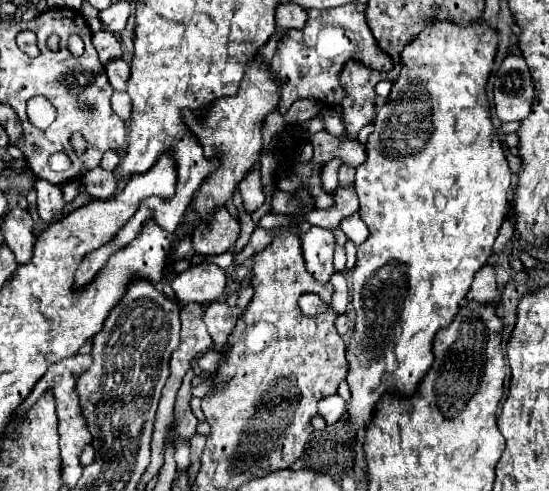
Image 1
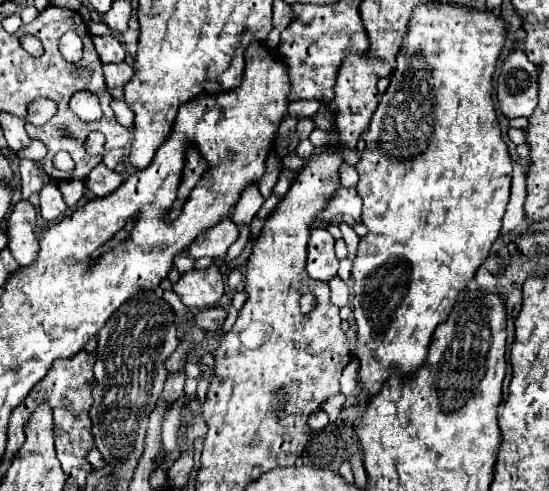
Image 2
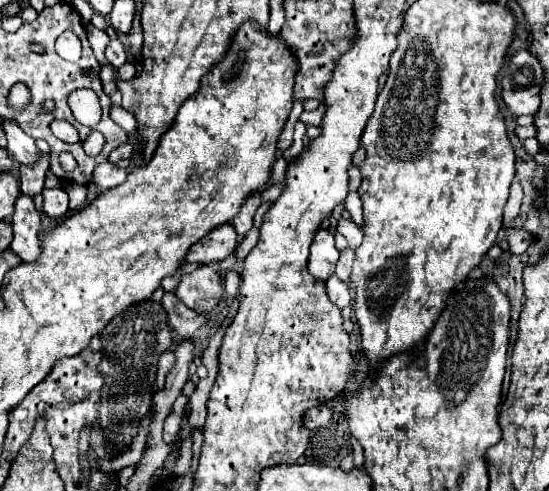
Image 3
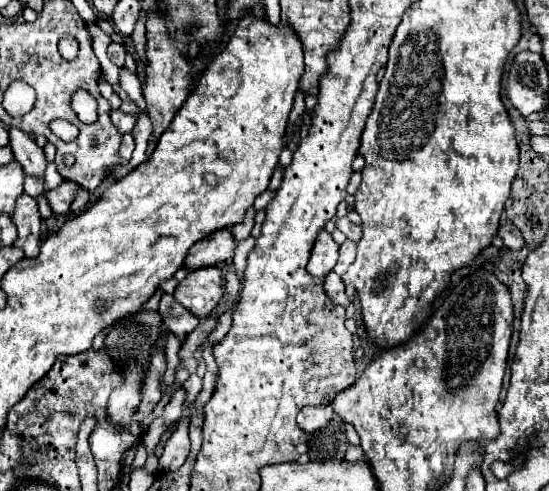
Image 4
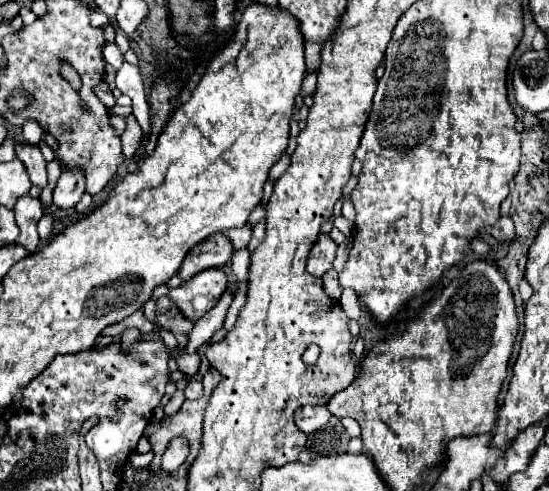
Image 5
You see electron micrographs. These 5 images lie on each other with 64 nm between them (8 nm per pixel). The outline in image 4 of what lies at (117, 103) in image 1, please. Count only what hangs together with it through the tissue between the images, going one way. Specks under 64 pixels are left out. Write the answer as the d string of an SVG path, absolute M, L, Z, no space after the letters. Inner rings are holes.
M112 110L110 116L112 116L112 124L116 124L116 128L118 128L122 134L132 132L132 128L136 126L136 116L124 114L122 110Z

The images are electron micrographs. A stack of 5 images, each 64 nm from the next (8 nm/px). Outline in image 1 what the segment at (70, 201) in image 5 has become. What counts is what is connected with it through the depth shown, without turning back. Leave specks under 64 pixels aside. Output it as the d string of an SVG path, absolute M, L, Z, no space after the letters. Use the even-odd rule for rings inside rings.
M36 180L36 192L38 192L38 214L40 214L40 218L44 222L54 220L54 216L58 216L62 212L62 208L66 206L60 186L48 184L46 180Z

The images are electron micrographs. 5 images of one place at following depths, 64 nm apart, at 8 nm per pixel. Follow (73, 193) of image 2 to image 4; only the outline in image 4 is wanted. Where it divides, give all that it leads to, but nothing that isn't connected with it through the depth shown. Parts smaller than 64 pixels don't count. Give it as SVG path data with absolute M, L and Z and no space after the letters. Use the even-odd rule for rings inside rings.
M78 188L76 196L74 196L72 204L70 204L70 210L72 210L72 212L80 212L80 210L84 210L84 208L86 208L86 204L88 204L88 190Z

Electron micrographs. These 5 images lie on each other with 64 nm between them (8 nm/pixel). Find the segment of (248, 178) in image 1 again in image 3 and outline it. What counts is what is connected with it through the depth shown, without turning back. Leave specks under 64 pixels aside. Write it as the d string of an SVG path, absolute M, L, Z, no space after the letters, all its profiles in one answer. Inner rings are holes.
M258 192L250 194L250 196L246 198L246 202L242 204L240 212L236 214L236 218L232 220L232 226L236 228L236 232L238 232L238 236L240 236L240 238L242 238L242 236L246 236L246 232L252 228L252 218L254 218L254 212L258 210L258 206L260 206L260 204L262 204L260 194L258 194Z

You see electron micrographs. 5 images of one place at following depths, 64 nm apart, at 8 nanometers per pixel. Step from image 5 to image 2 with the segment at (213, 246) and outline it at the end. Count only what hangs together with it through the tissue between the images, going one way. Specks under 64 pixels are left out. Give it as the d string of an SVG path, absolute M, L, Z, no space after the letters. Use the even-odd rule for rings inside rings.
M224 216L216 226L208 228L206 232L196 236L196 240L188 248L188 256L192 256L192 258L202 258L202 256L222 258L222 256L226 256L228 248L238 238L238 230L240 228L232 222L232 218Z

